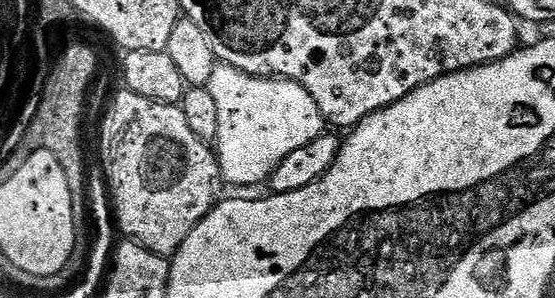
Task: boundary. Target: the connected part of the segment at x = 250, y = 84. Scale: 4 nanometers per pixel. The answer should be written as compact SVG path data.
M215 64L212 71L212 79L209 83L209 91L212 99L216 99L216 112L220 115L220 131L218 132L218 140L216 142L216 156L218 166L222 172L223 182L229 185L258 185L269 182L272 171L276 171L276 167L280 167L280 163L284 163L284 159L288 159L288 155L292 155L292 151L300 151L312 139L322 136L324 132L324 122L322 112L316 107L316 103L312 99L312 95L308 95L308 91L304 91L304 87L300 87L300 83L295 81L283 81L276 77L253 77L244 71L240 71L231 65Z

